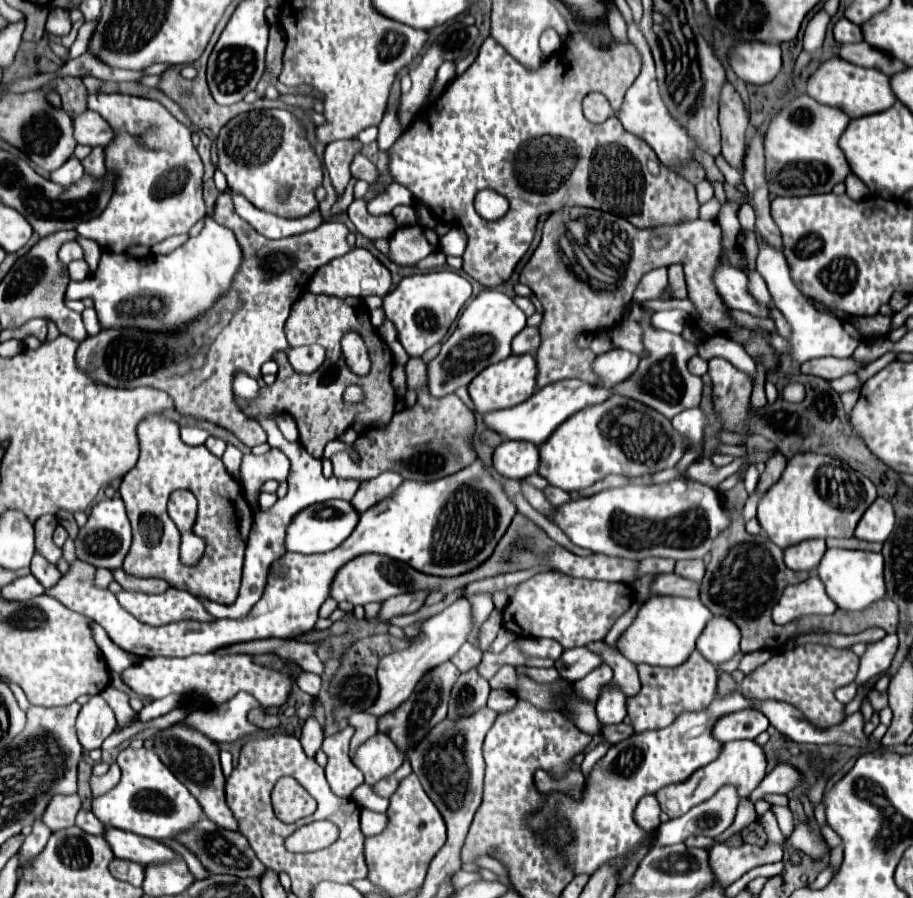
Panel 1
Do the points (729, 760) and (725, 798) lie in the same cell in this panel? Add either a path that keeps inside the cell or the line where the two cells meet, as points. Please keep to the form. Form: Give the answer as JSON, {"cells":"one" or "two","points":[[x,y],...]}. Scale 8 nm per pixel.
{"cells":"two","points":[[670,820],[680,818],[692,807],[708,801],[710,797],[713,797],[726,785],[733,785],[737,789],[739,800]]}

